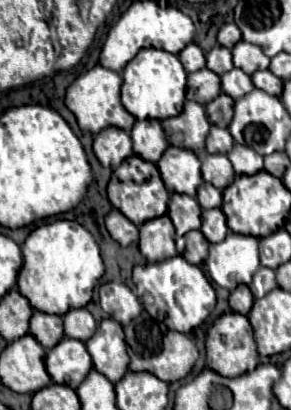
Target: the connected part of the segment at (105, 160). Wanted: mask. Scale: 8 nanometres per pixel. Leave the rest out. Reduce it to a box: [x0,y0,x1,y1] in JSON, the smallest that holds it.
[94,127,134,167]

